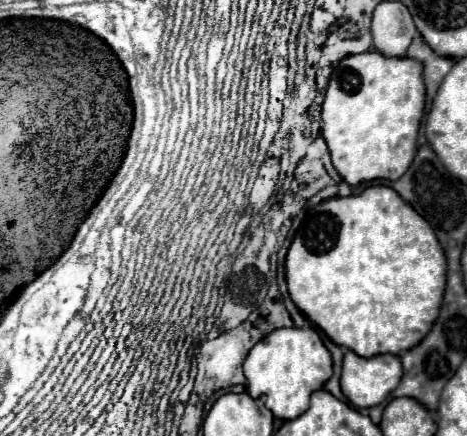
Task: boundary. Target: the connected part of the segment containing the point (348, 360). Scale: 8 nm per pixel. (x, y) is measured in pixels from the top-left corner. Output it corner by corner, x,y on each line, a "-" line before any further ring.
347,350
343,358
341,390
355,408
371,408
381,404
389,396
389,392
399,384
401,376
403,376
403,366
399,356
395,354
379,354
373,358
363,358
353,350

